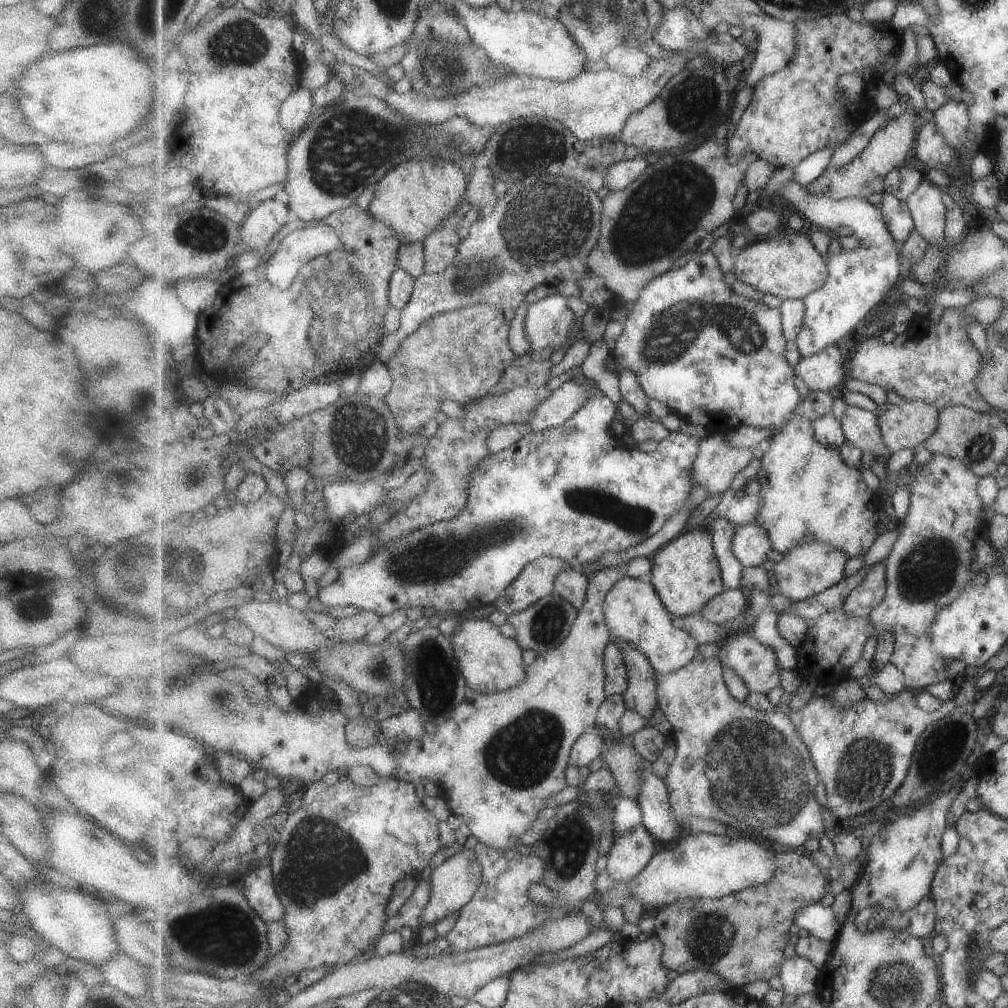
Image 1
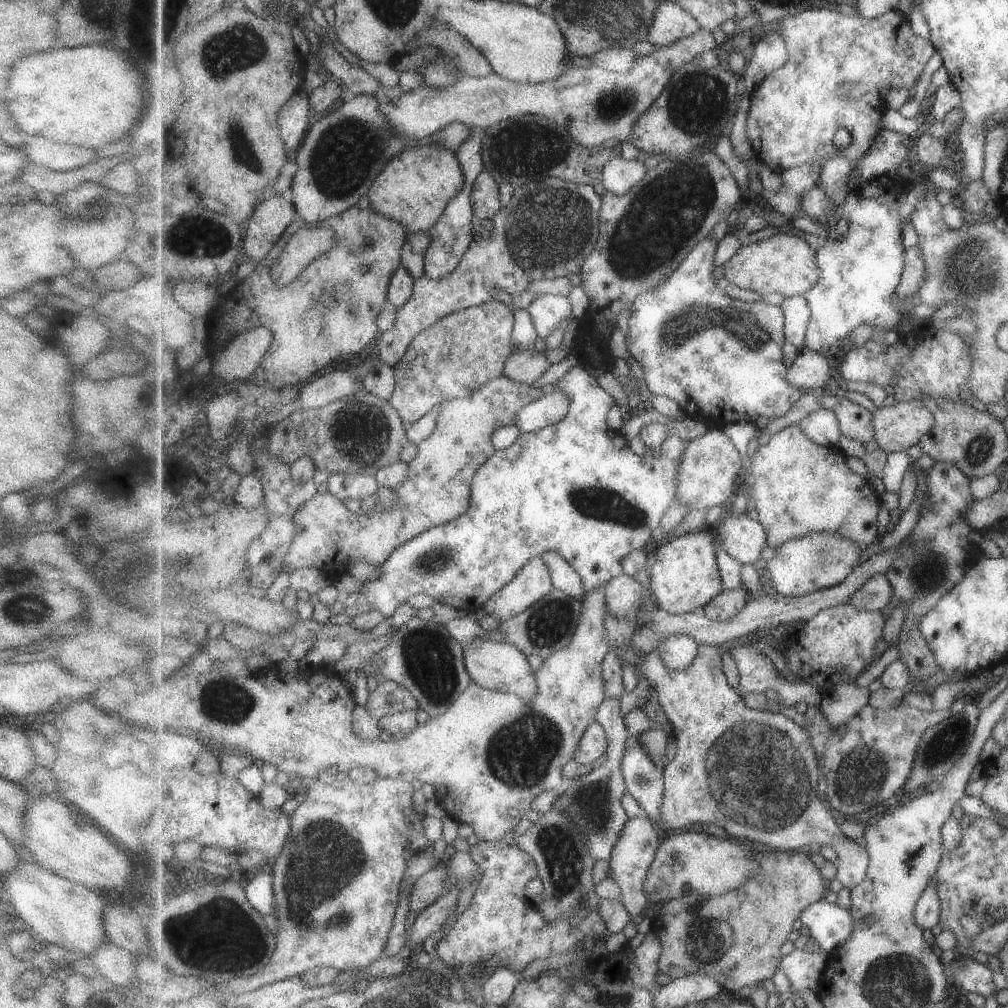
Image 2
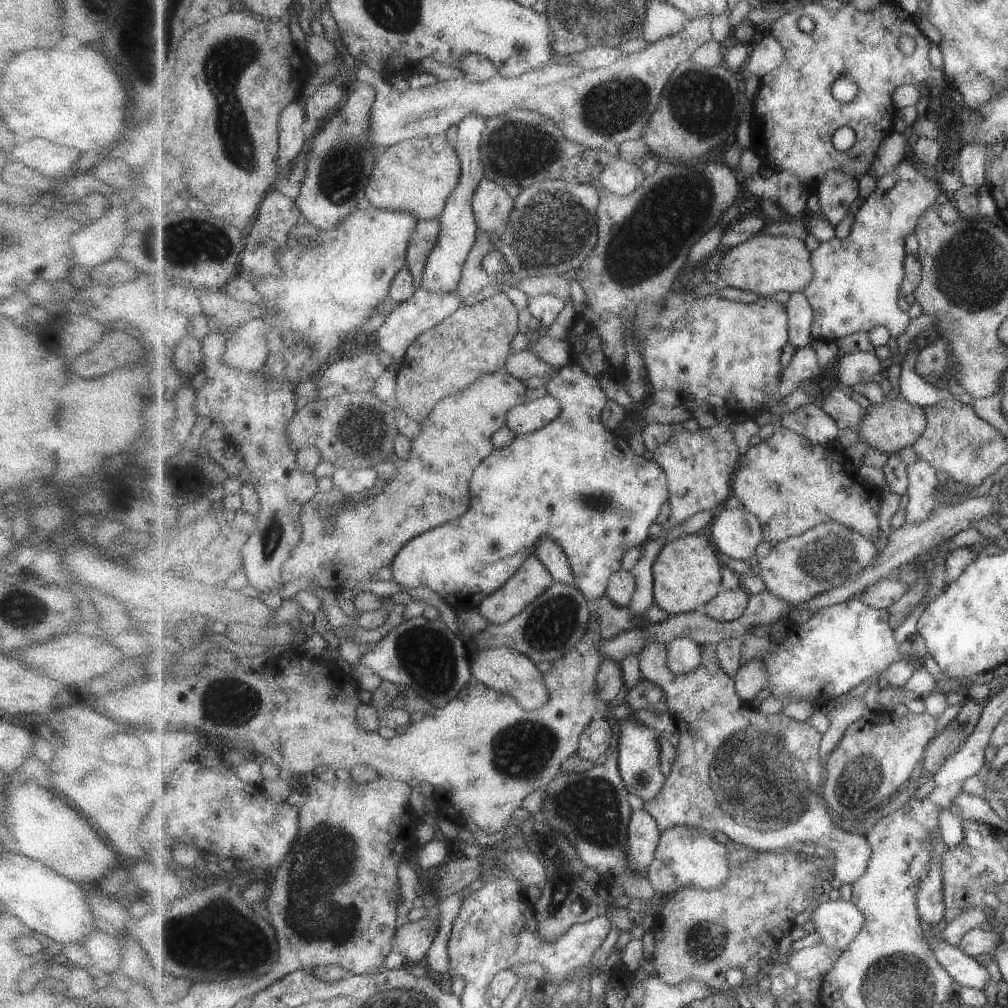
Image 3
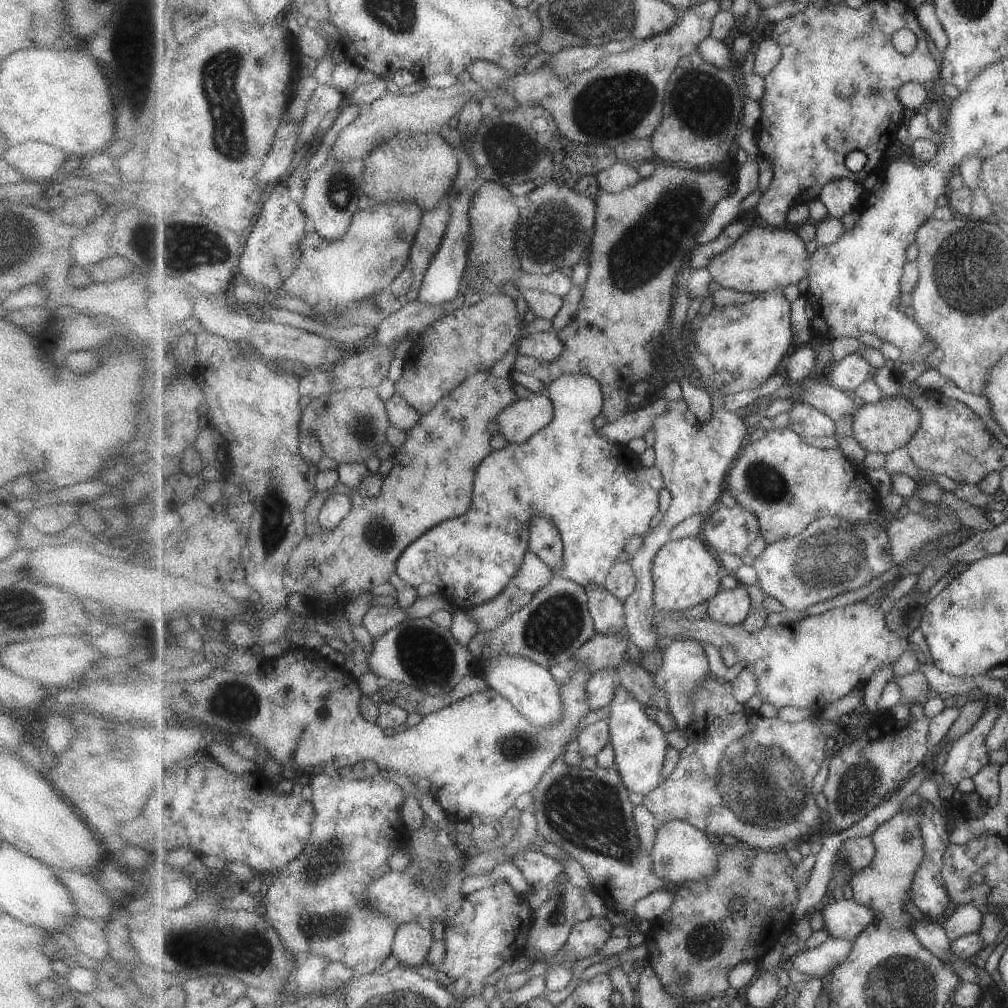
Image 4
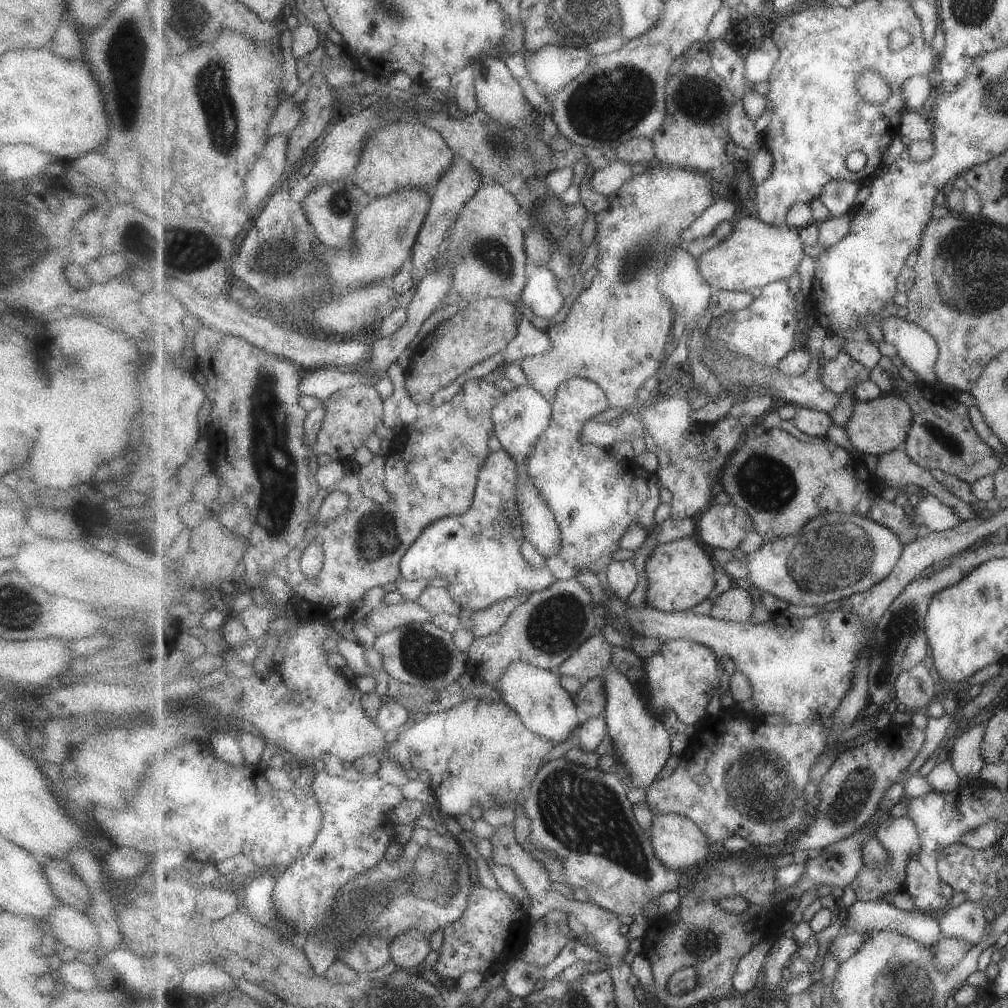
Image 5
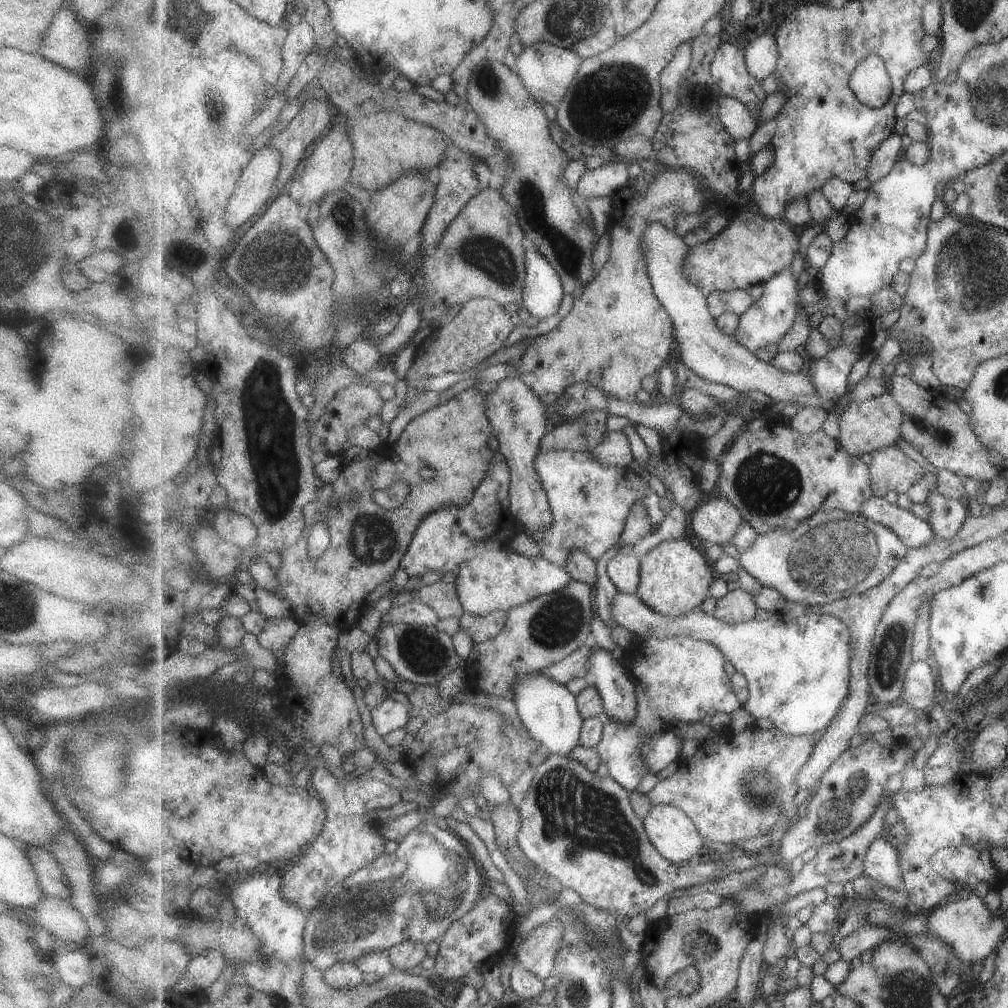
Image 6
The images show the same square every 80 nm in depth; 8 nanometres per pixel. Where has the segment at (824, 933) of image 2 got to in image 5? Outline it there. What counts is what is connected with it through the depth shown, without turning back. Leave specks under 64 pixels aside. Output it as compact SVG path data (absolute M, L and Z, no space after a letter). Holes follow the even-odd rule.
M857 900L851 908L845 908L845 921L843 921L839 934L849 935L853 932L863 932L866 934L871 930L895 930L899 934L913 938L913 940L923 944L925 947L935 946L941 938L944 938L935 916L924 914L922 911L905 912L905 910L899 910L896 907L883 900Z

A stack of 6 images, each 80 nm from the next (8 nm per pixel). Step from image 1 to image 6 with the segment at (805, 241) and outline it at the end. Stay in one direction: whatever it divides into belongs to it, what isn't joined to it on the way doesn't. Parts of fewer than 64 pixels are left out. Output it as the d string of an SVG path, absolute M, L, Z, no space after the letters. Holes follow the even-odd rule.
M742 212L713 240L690 248L683 274L692 283L711 293L749 289L771 281L790 269L799 252L799 246L799 238L795 237L793 224L789 221L770 219L761 212Z

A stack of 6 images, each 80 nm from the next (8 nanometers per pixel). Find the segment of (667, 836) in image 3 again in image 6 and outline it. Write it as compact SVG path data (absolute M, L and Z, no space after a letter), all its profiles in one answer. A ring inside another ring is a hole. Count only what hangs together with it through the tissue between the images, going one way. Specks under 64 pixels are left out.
M669 804L653 805L644 819L645 830L663 858L681 864L701 857L704 836L696 823L679 808Z

